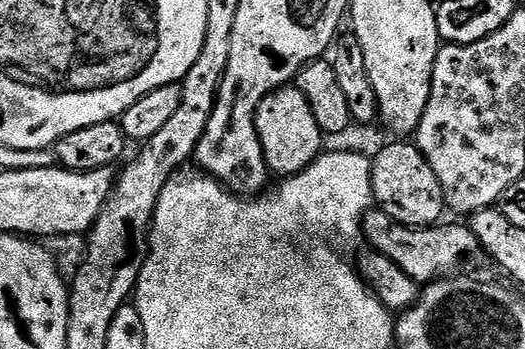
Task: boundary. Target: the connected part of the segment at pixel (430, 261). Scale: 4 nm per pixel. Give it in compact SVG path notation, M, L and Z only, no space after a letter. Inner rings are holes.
M372 209L363 214L362 238L367 238L374 250L381 252L389 261L394 261L409 273L420 285L426 285L451 277L458 267L467 263L471 255L471 247L475 243L475 235L470 226L463 227L406 227L400 223L392 223L384 211Z

